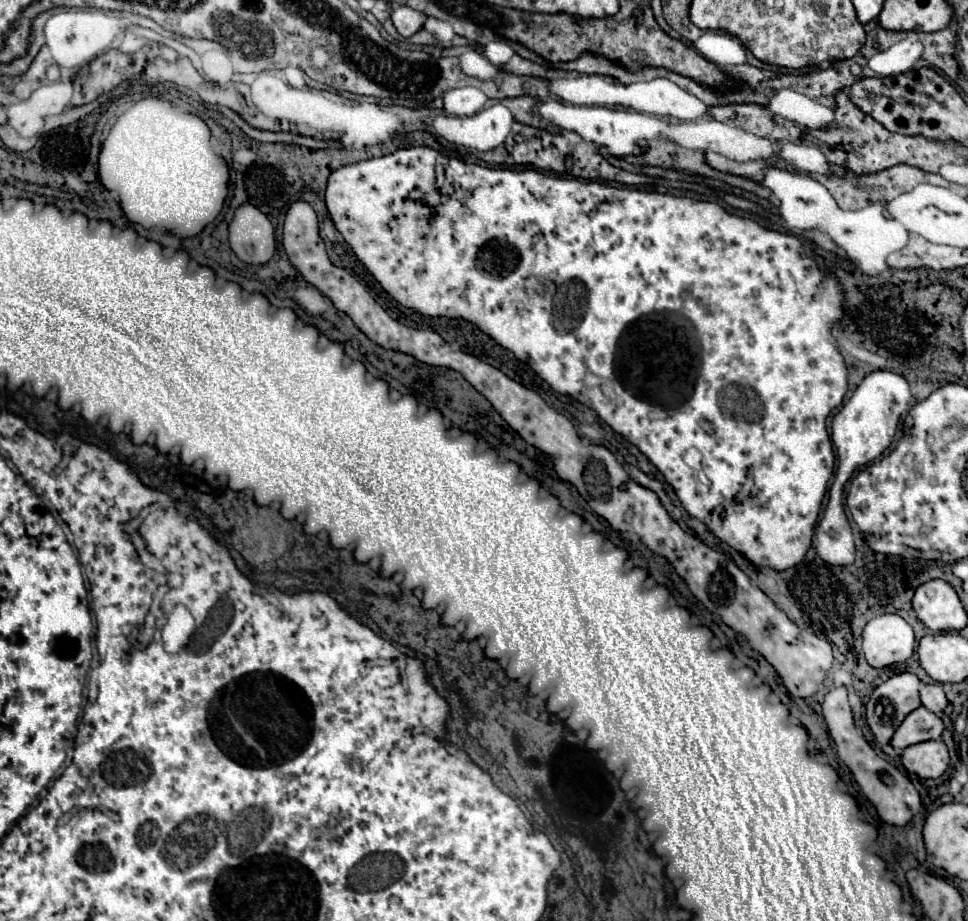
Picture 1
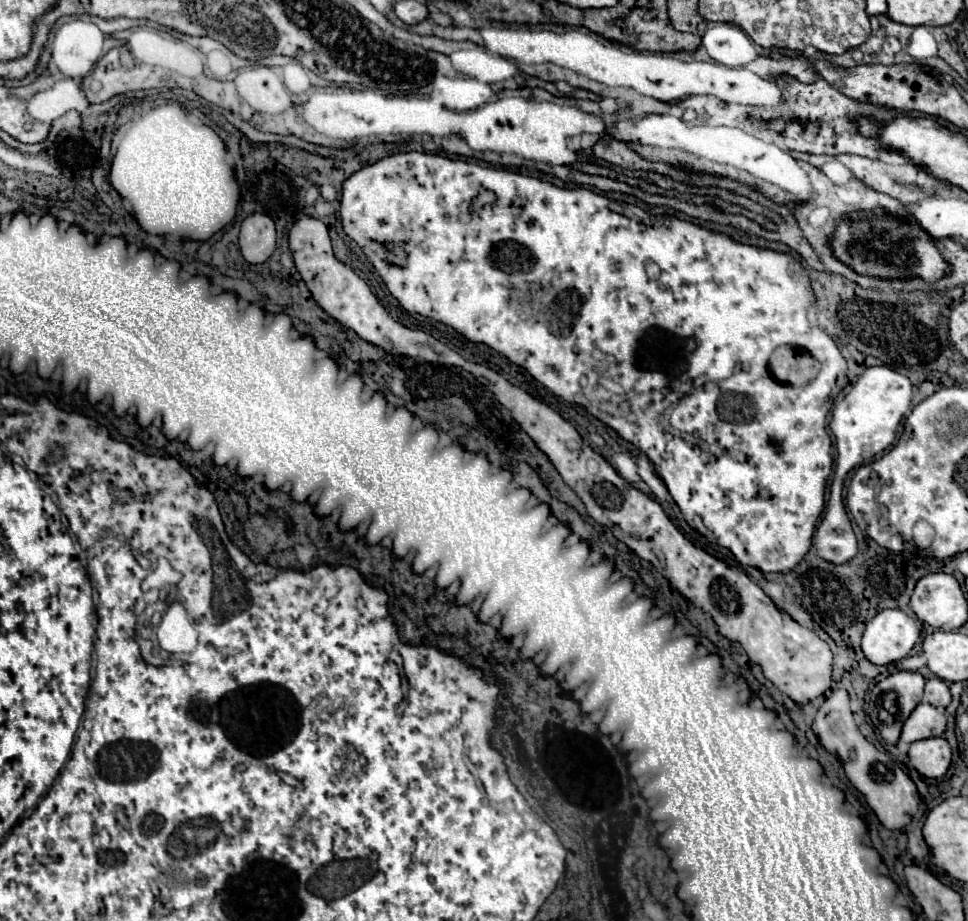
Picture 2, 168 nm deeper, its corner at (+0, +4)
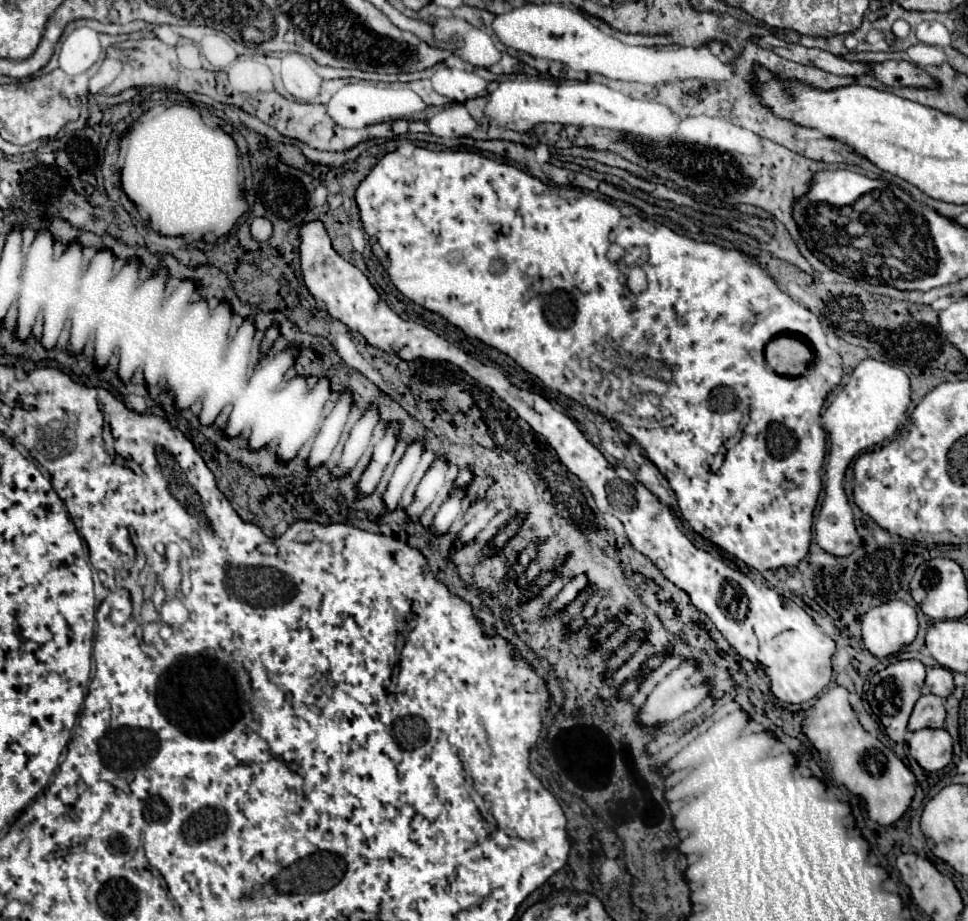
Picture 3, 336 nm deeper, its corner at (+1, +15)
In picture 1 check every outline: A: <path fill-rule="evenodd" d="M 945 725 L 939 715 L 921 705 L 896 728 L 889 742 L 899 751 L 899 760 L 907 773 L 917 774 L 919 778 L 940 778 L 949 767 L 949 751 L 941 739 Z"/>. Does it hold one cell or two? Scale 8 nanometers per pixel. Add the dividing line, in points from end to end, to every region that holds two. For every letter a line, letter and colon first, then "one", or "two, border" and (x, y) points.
A: two, border (940, 739), (928, 739), (924, 742), (914, 743), (906, 746), (899, 752)

